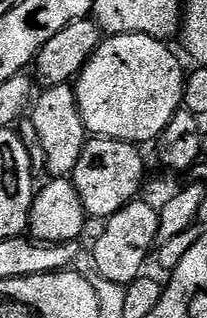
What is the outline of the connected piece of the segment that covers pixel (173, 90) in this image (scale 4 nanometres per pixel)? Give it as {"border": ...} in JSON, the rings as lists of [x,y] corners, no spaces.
{"border":[[[116,33],[99,43],[98,50],[94,52],[92,59],[88,59],[73,86],[87,134],[131,143],[157,142],[164,127],[172,123],[172,115],[176,115],[176,111],[183,108],[182,96],[188,76],[187,70],[182,70],[177,55],[170,47],[165,41],[139,33]]]}

